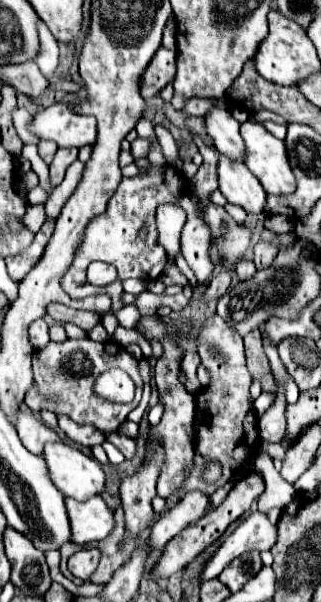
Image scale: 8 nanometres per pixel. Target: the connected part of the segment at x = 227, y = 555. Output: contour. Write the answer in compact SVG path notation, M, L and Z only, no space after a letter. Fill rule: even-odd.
M255 511L251 513L243 523L239 523L231 535L221 543L221 547L207 559L199 579L209 581L219 577L223 567L227 567L235 557L239 557L245 551L267 551L277 541L277 527L269 523L269 519Z

